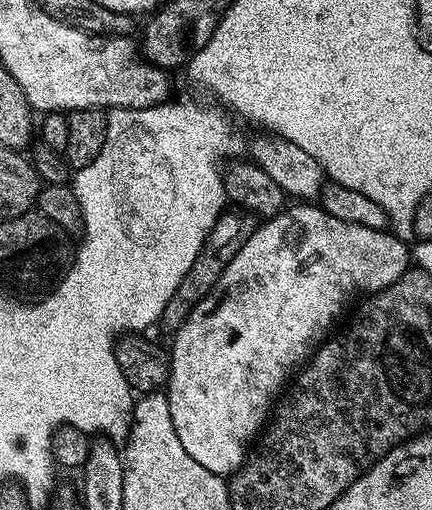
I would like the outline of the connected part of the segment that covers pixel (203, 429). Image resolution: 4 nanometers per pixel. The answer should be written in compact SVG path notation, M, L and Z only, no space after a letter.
M293 204L273 218L264 219L254 229L246 243L239 248L235 258L226 265L226 270L219 276L218 282L195 304L194 310L190 312L183 325L176 330L171 338L173 340L173 355L170 353L167 358L169 363L167 397L171 404L171 424L175 424L175 433L179 435L179 444L183 444L187 456L193 457L198 464L203 464L203 468L207 468L207 472L222 476L234 474L250 453L251 443L262 433L263 427L266 425L267 418L264 418L261 413L269 405L271 405L270 407L274 405L273 397L277 393L279 393L278 395L282 393L286 383L316 354L318 346L326 341L327 335L330 333L328 330L332 328L333 321L336 320L337 313L344 308L345 302L351 301L356 294L372 296L378 290L386 290L388 286L395 284L395 280L402 278L410 266L410 247L398 238L396 233L390 232L388 229L376 230L359 224L351 224L347 220L339 220L339 216L331 216L328 210L317 204Z

